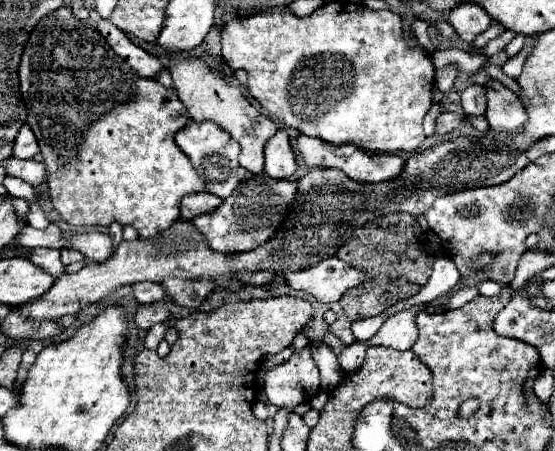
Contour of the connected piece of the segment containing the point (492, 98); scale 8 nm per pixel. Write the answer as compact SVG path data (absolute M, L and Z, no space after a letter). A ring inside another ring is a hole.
M498 80L488 82L488 112L486 120L496 132L518 132L526 126L526 108L520 98L504 88Z

